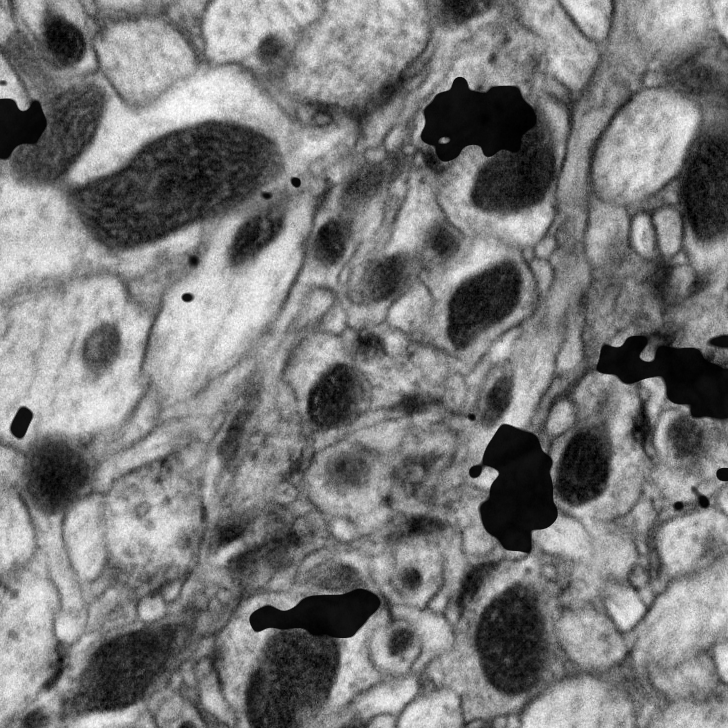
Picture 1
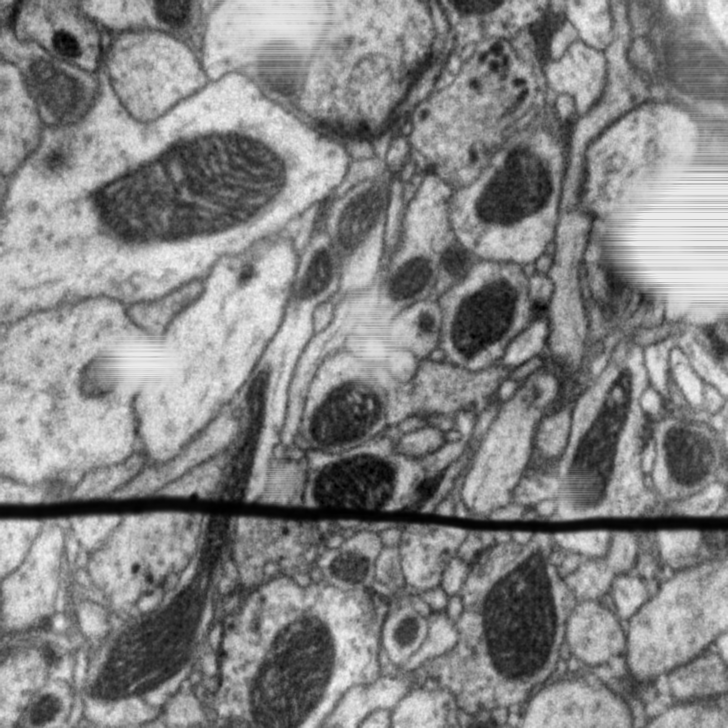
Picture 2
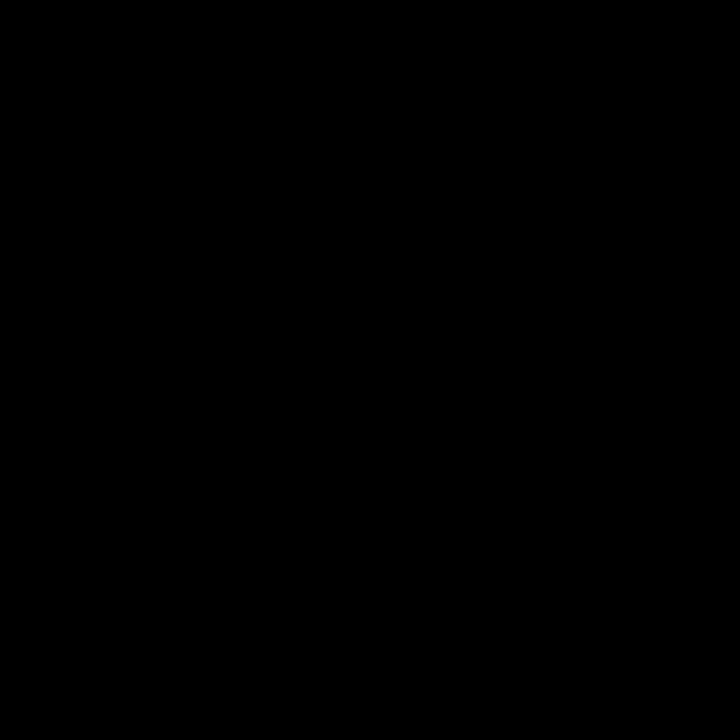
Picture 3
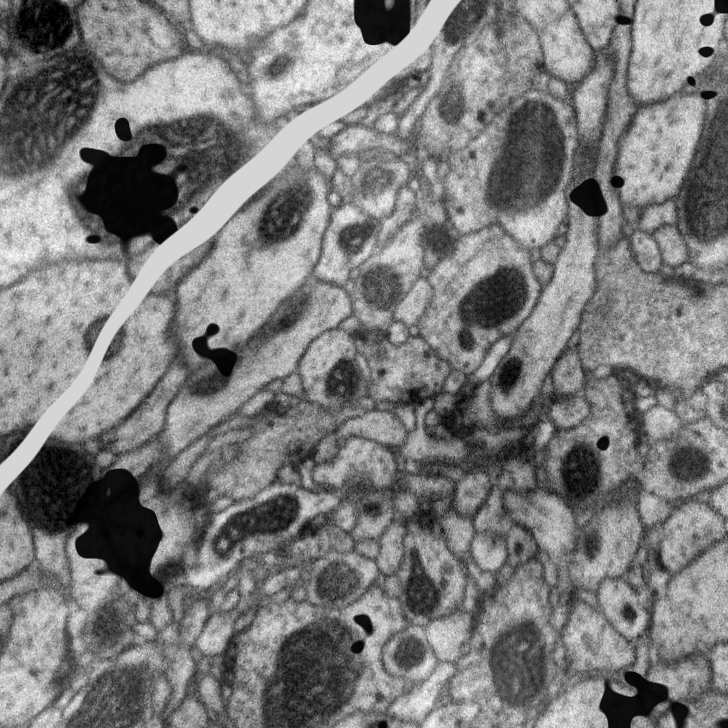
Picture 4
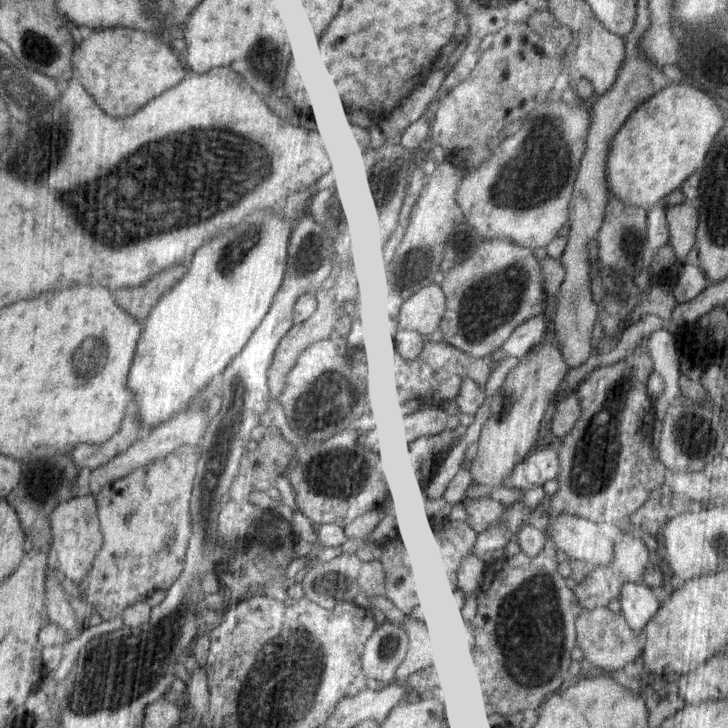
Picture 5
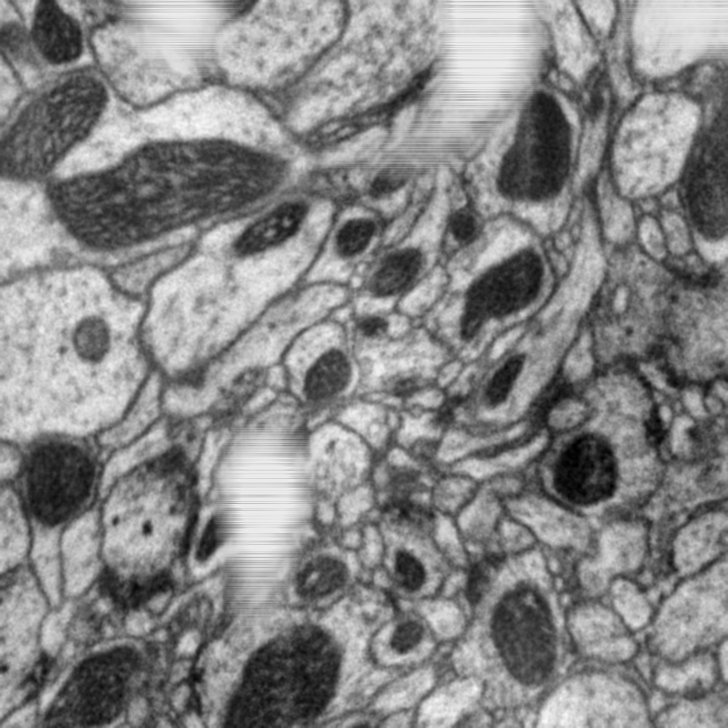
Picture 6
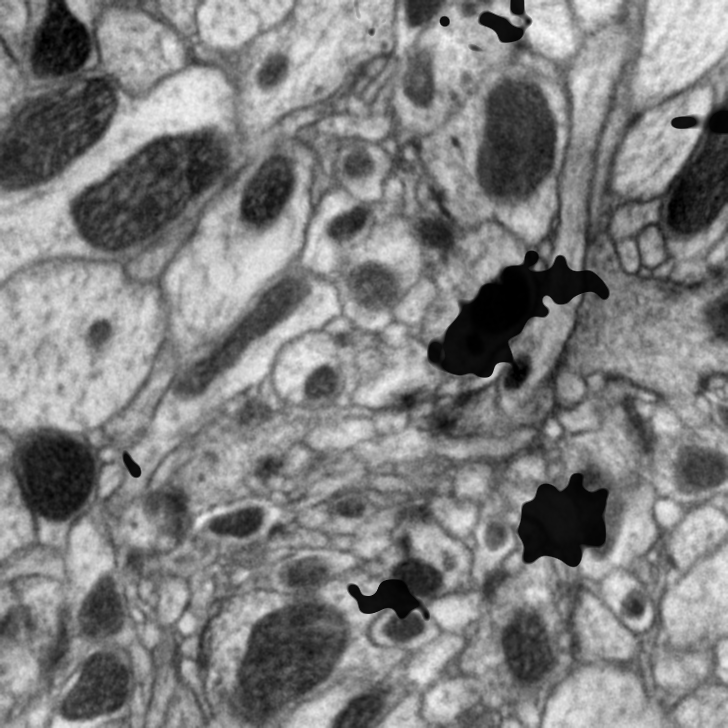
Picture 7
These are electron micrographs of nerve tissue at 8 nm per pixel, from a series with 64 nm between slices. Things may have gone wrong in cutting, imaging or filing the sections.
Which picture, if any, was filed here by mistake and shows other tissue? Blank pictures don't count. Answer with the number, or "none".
none

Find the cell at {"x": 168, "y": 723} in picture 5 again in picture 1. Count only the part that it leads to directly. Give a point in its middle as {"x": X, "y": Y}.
{"x": 165, "y": 706}

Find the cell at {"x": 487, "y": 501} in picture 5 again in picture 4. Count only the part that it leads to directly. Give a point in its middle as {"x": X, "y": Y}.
{"x": 469, "y": 494}

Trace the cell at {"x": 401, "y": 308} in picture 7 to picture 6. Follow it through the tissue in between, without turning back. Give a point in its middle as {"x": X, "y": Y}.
{"x": 420, "y": 300}

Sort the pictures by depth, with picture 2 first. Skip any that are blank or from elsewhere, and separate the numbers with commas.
2, 5, 1, 6, 4, 7

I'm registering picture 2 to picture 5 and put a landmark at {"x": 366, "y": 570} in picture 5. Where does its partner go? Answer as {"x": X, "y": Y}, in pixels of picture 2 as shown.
{"x": 380, "y": 551}

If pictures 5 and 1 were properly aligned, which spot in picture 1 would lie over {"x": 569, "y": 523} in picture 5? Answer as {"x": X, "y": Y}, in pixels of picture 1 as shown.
{"x": 559, "y": 526}

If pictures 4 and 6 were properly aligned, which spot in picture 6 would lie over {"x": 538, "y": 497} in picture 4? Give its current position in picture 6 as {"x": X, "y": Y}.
{"x": 531, "y": 495}

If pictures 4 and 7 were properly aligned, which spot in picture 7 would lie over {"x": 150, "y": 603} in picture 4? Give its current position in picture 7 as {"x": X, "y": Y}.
{"x": 139, "y": 589}

